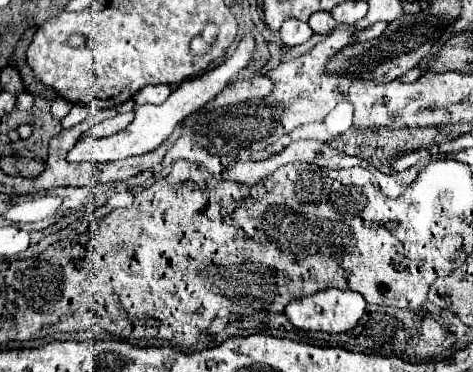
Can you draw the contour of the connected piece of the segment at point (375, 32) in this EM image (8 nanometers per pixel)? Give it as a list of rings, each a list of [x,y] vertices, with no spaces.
[[[378,22],[374,26],[356,33],[352,38],[352,44],[370,41],[371,39],[381,36],[387,28],[386,22]]]

